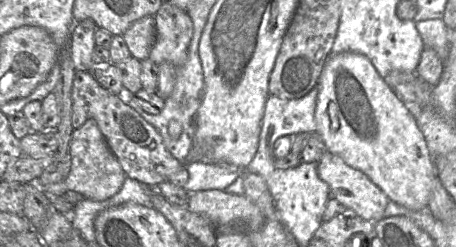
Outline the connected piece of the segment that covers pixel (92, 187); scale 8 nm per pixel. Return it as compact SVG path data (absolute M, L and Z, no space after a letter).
M88 119L80 128L74 130L70 142L70 157L71 170L64 181L48 185L36 182L37 188L50 199L51 203L52 197L67 190L78 192L86 199L103 201L114 196L122 187L126 178L124 170L94 119Z

